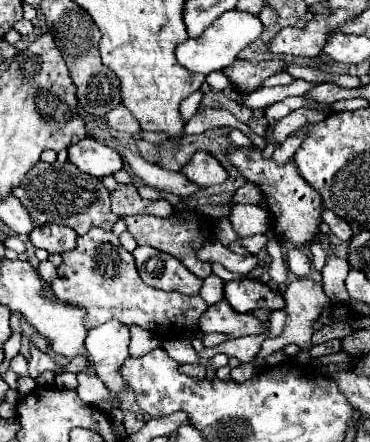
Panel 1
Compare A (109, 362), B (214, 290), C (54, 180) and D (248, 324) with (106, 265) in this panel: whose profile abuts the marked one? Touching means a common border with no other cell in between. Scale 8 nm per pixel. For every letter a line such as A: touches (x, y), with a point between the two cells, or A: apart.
A: touches (107, 320)
B: touches (203, 300)
C: touches (95, 226)
D: touches (199, 318)

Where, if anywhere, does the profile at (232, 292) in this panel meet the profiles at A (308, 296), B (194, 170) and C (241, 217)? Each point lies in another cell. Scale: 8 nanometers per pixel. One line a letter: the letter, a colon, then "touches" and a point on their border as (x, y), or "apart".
A: touches (284, 301)
B: apart
C: apart

